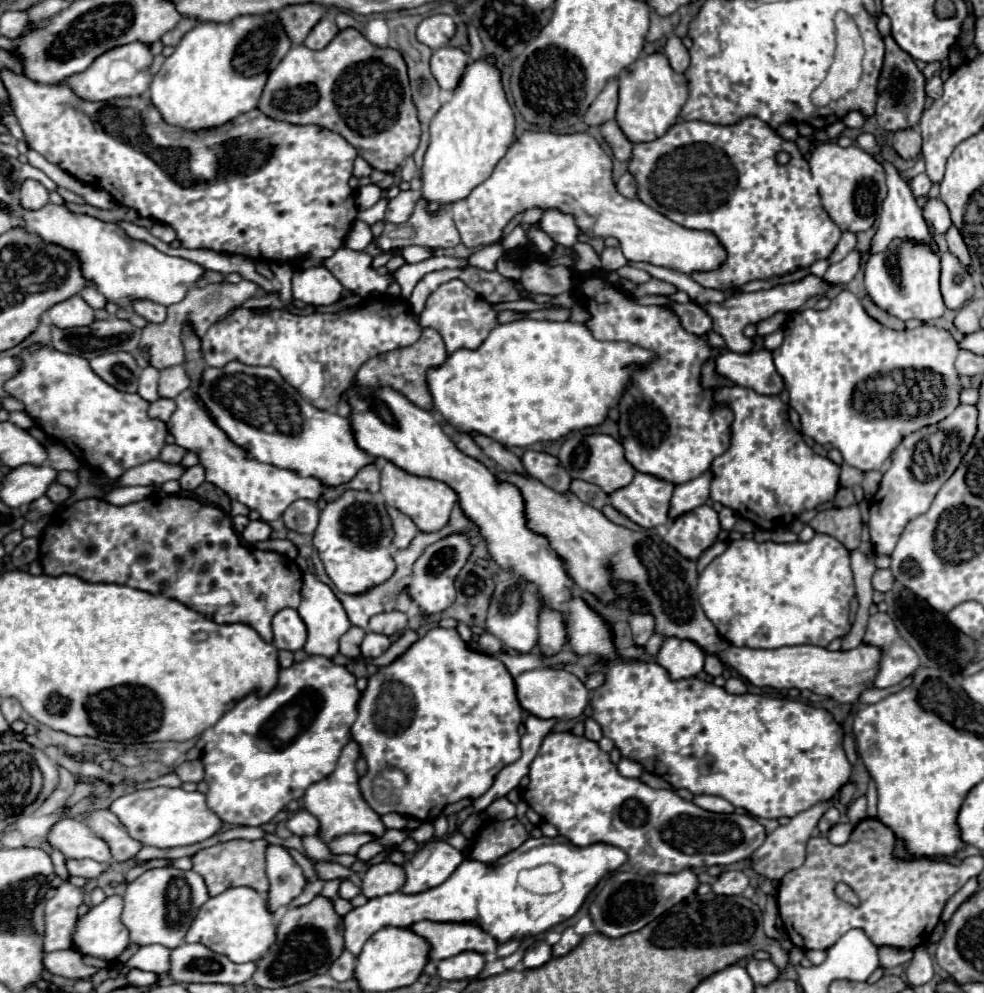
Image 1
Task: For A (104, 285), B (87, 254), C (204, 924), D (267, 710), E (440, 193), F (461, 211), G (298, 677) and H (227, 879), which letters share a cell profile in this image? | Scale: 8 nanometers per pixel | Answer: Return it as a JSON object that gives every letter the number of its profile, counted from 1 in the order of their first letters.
{"A":1,"B":1,"C":2,"D":3,"E":4,"F":5,"G":3,"H":6}

